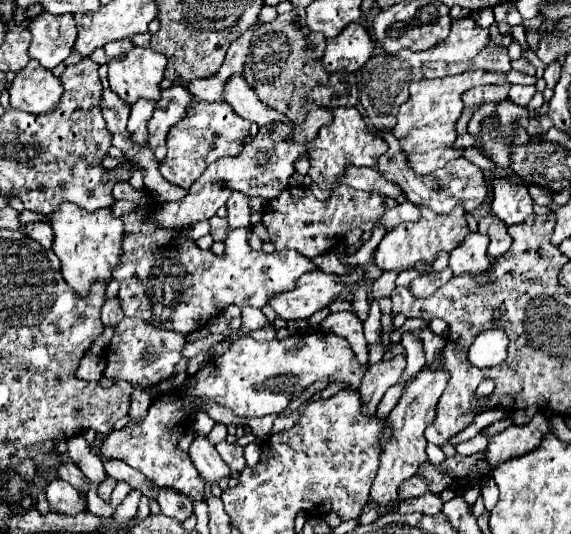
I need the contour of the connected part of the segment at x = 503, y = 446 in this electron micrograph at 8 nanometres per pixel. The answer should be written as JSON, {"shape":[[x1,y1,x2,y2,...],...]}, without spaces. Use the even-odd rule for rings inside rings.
{"shape":[[539,412,533,416,533,420,529,424,525,424,525,426,513,424,507,430,503,430,501,434,495,434,491,438,487,452,483,452,481,456,487,458,491,468,495,468,497,464,501,464,509,458,517,458,517,456,523,456,523,454,539,448,539,444,547,432,551,432,551,424]]}

